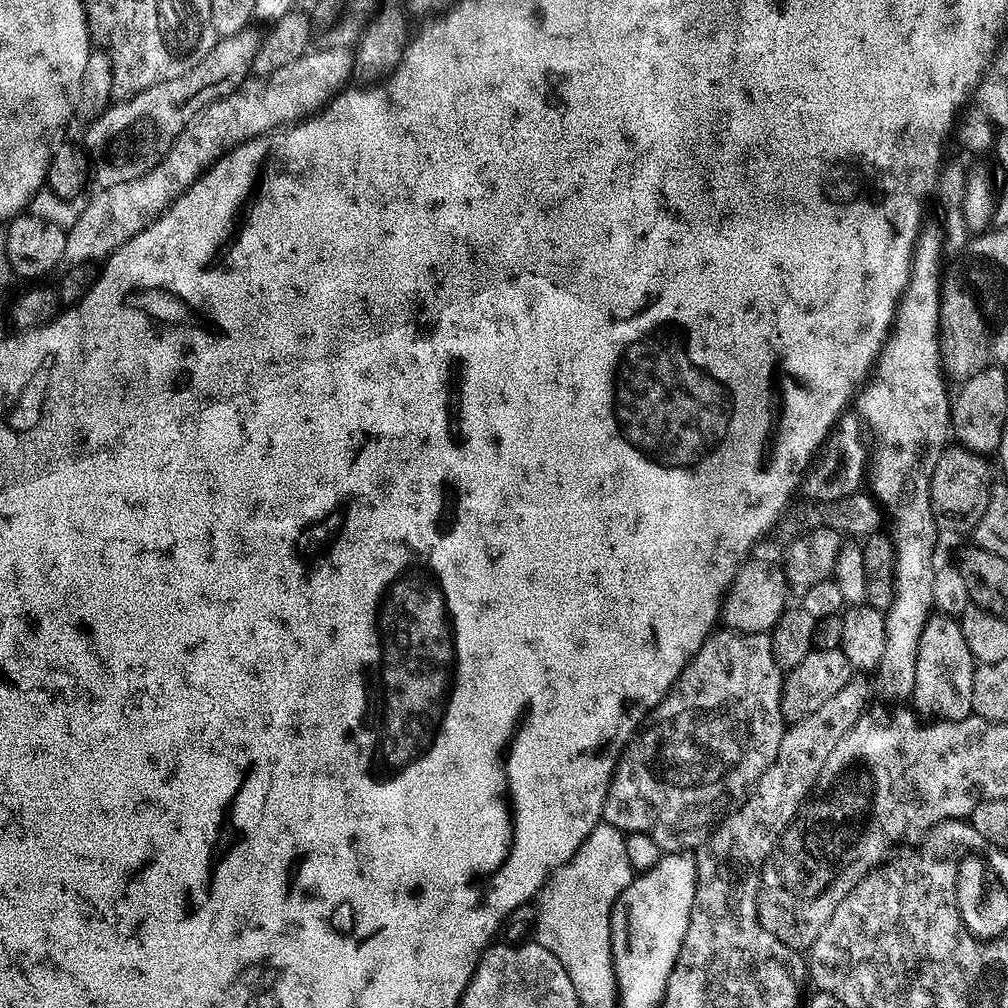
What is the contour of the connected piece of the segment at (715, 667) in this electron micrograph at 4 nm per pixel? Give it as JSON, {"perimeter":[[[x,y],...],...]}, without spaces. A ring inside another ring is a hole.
{"perimeter":[[[716,630],[704,641],[692,656],[688,657],[688,664],[681,670],[672,689],[658,702],[656,708],[648,713],[643,724],[632,733],[623,752],[616,757],[616,769],[612,774],[612,781],[608,786],[608,793],[604,799],[603,823],[620,829],[621,832],[642,832],[649,835],[660,848],[661,853],[687,852],[695,850],[704,843],[708,833],[716,827],[718,821],[729,810],[741,805],[749,799],[752,787],[762,778],[762,774],[774,762],[778,754],[778,746],[784,737],[786,727],[782,718],[780,705],[780,685],[782,683],[782,669],[776,664],[772,653],[771,635],[763,632],[739,633],[731,630]]]}

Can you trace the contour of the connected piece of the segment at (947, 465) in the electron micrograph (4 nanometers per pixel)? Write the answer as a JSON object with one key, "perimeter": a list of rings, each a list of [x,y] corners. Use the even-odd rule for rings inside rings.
{"perimeter":[[[959,446],[945,448],[942,458],[938,458],[938,466],[934,466],[934,474],[930,478],[930,506],[936,527],[941,533],[968,534],[978,526],[986,511],[986,502],[990,502],[994,483],[992,472],[984,460],[987,459],[981,453]]]}

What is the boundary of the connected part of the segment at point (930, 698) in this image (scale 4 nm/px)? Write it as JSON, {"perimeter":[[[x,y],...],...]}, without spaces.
{"perimeter":[[[929,615],[928,625],[922,630],[922,638],[918,642],[918,666],[914,670],[911,707],[921,717],[936,720],[961,720],[973,715],[972,691],[976,666],[970,646],[966,646],[966,638],[962,638],[959,619]]]}

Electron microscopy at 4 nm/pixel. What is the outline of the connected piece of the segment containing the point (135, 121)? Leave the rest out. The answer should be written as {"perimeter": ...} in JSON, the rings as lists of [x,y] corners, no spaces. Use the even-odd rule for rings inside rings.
{"perimeter":[[[245,30],[217,39],[216,45],[186,74],[178,78],[170,78],[170,82],[158,82],[146,90],[139,92],[137,96],[131,96],[129,100],[113,103],[96,120],[87,125],[88,133],[84,136],[83,147],[90,157],[91,167],[94,169],[94,180],[100,188],[118,186],[118,182],[131,182],[142,174],[146,174],[154,166],[158,166],[160,159],[170,150],[172,143],[182,134],[182,130],[198,113],[220,100],[223,96],[229,96],[234,89],[240,87],[245,80],[249,79],[253,71],[252,63],[260,50],[261,37],[255,36],[252,30]]]}

